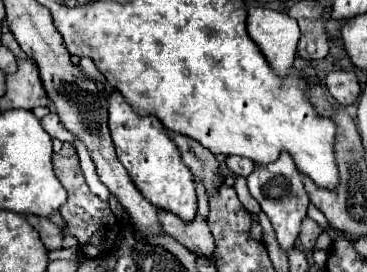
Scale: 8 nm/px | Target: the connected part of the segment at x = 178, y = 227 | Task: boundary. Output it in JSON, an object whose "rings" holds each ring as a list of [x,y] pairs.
{"rings":[[[159,210],[159,220],[163,224],[163,230],[169,236],[173,236],[179,244],[183,244],[187,250],[195,252],[197,256],[213,256],[215,242],[205,220],[195,216],[193,222],[185,224],[181,218],[173,216],[171,212],[161,212],[161,210]]]}

